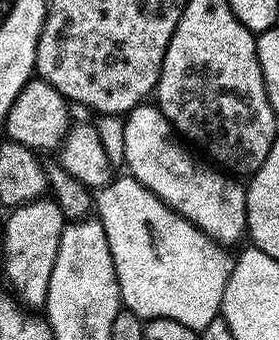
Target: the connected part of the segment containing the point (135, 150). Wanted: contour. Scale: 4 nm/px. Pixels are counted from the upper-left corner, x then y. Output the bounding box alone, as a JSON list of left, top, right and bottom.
[123,101,247,245]

